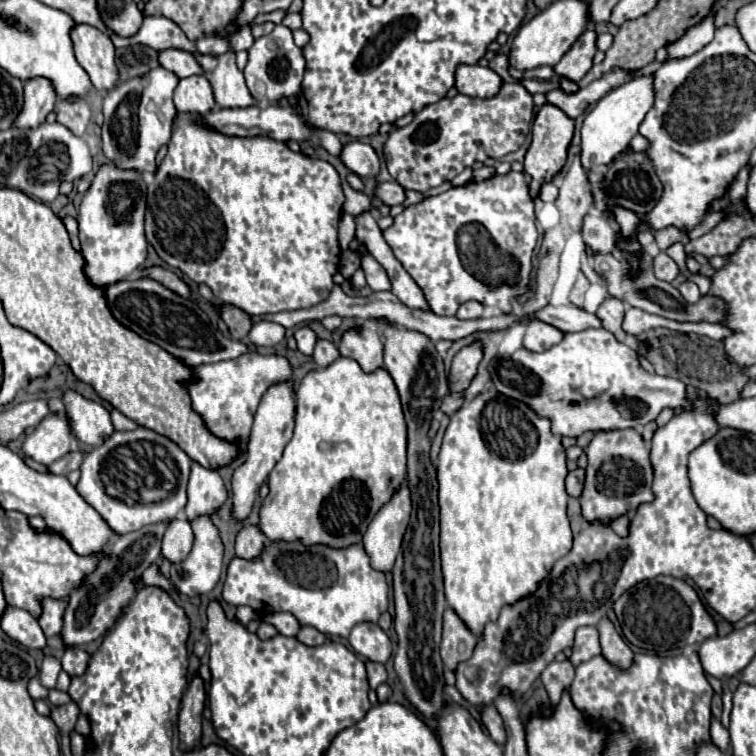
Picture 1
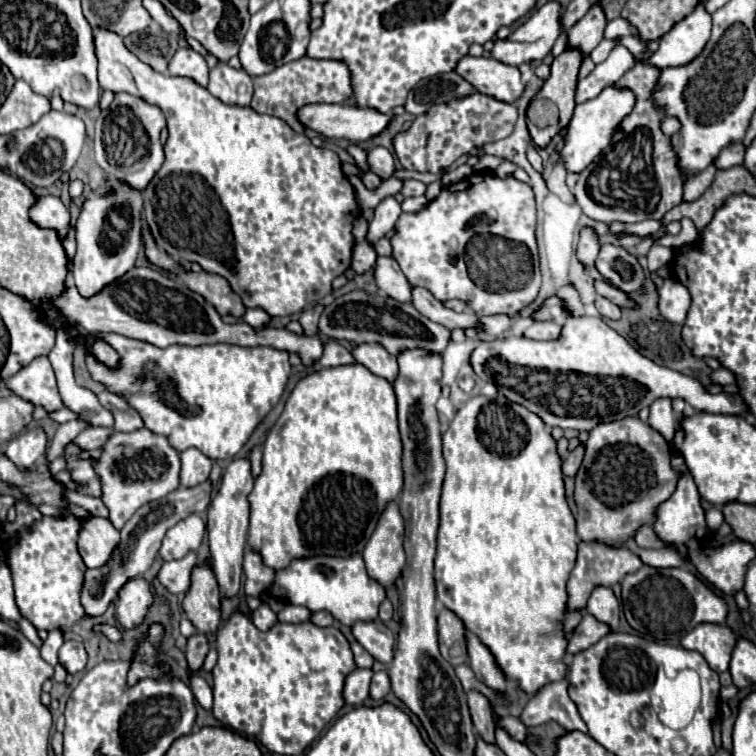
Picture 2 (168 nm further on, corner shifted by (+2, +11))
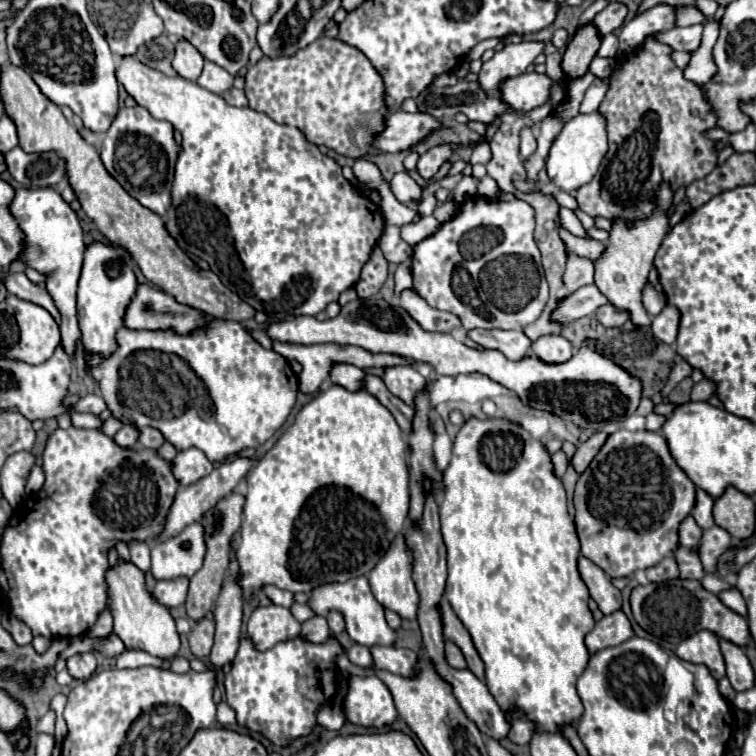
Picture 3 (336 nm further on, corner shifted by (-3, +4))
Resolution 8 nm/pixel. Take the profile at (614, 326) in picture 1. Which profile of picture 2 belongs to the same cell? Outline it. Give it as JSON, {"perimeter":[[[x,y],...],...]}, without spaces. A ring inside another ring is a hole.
{"perimeter":[[[597,296],[597,298],[595,298],[595,308],[599,310],[601,316],[611,318],[611,320],[617,320],[617,318],[621,316],[619,306],[615,306],[611,300],[607,300],[607,298],[603,298],[603,296]]]}

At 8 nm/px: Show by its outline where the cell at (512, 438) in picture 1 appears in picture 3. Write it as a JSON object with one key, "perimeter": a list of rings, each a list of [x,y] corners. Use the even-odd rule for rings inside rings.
{"perimeter":[[[470,417],[460,427],[450,465],[444,471],[444,499],[440,503],[440,525],[442,525],[442,539],[448,553],[448,581],[444,597],[472,635],[472,641],[486,665],[486,685],[496,699],[496,703],[508,711],[512,707],[520,707],[526,713],[526,719],[538,723],[544,731],[556,733],[562,723],[576,723],[582,715],[584,707],[576,691],[576,681],[588,665],[588,649],[584,645],[586,633],[594,627],[592,613],[588,609],[588,589],[578,573],[578,557],[580,557],[580,541],[576,535],[576,525],[566,509],[566,491],[562,481],[554,475],[554,463],[550,459],[548,449],[542,445],[540,439],[532,437],[522,425],[508,421],[508,419],[476,419]]]}

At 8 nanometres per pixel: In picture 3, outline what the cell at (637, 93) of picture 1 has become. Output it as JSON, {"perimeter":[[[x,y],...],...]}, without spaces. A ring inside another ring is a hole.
{"perimeter":[[[600,111],[588,115],[580,113],[574,119],[570,119],[560,131],[560,135],[554,139],[546,161],[546,171],[556,185],[560,185],[566,191],[574,191],[596,175],[606,151],[608,151],[608,131],[604,115]]]}

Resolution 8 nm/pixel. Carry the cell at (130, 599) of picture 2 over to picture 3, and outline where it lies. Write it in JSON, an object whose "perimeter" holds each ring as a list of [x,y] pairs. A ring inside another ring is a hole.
{"perimeter":[[[118,557],[114,565],[106,571],[108,585],[108,609],[114,617],[114,633],[122,639],[122,643],[130,649],[148,651],[160,659],[172,659],[178,653],[180,637],[176,631],[174,617],[168,607],[156,601],[156,597],[146,589],[146,575],[132,561],[124,561]]]}

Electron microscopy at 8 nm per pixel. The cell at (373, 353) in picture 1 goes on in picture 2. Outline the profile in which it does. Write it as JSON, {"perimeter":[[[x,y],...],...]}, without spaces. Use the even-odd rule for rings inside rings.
{"perimeter":[[[359,344],[355,346],[353,356],[359,364],[363,364],[375,376],[385,378],[389,384],[395,382],[395,376],[399,374],[397,358],[391,356],[381,344]]]}

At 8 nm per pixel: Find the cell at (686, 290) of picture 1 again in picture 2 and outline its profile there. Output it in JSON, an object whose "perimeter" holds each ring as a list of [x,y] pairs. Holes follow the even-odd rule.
{"perimeter":[[[665,280],[663,286],[657,290],[659,294],[659,314],[671,324],[683,324],[691,296],[685,286],[675,280]]]}

